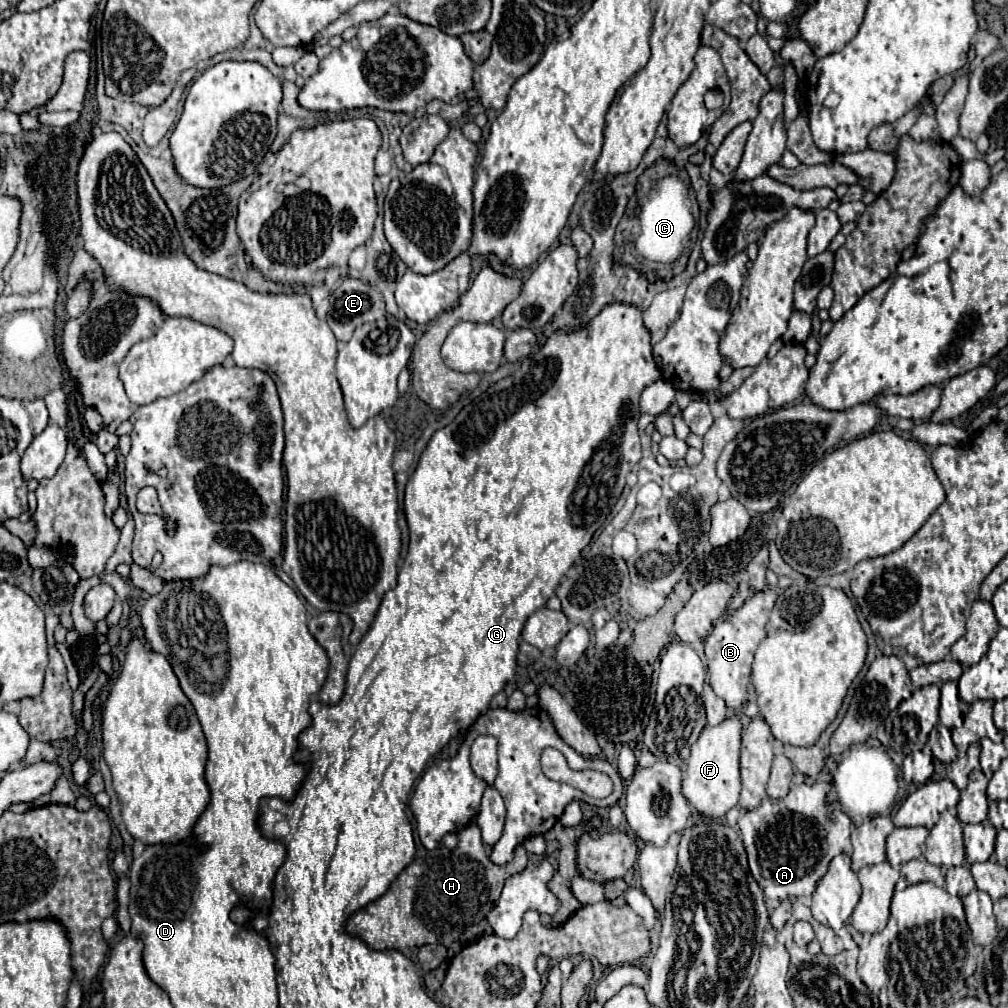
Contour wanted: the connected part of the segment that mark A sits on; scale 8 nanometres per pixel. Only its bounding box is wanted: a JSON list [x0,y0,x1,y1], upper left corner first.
[739,784,851,900]

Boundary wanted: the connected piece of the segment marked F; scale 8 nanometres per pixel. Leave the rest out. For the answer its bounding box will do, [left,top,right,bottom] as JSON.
[683,716,741,818]

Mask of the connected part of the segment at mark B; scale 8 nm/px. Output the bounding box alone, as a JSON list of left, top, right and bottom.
[705,590,777,710]

